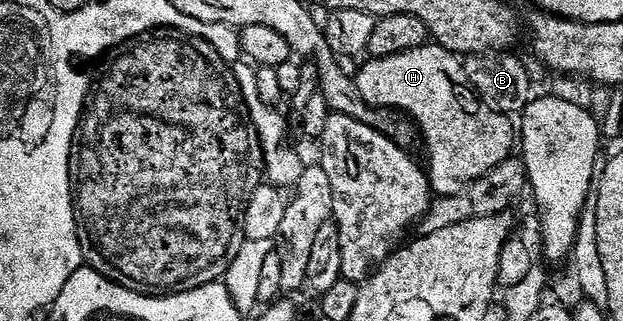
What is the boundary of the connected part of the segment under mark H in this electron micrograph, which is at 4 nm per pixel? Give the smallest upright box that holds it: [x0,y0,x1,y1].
[354,46,518,196]

